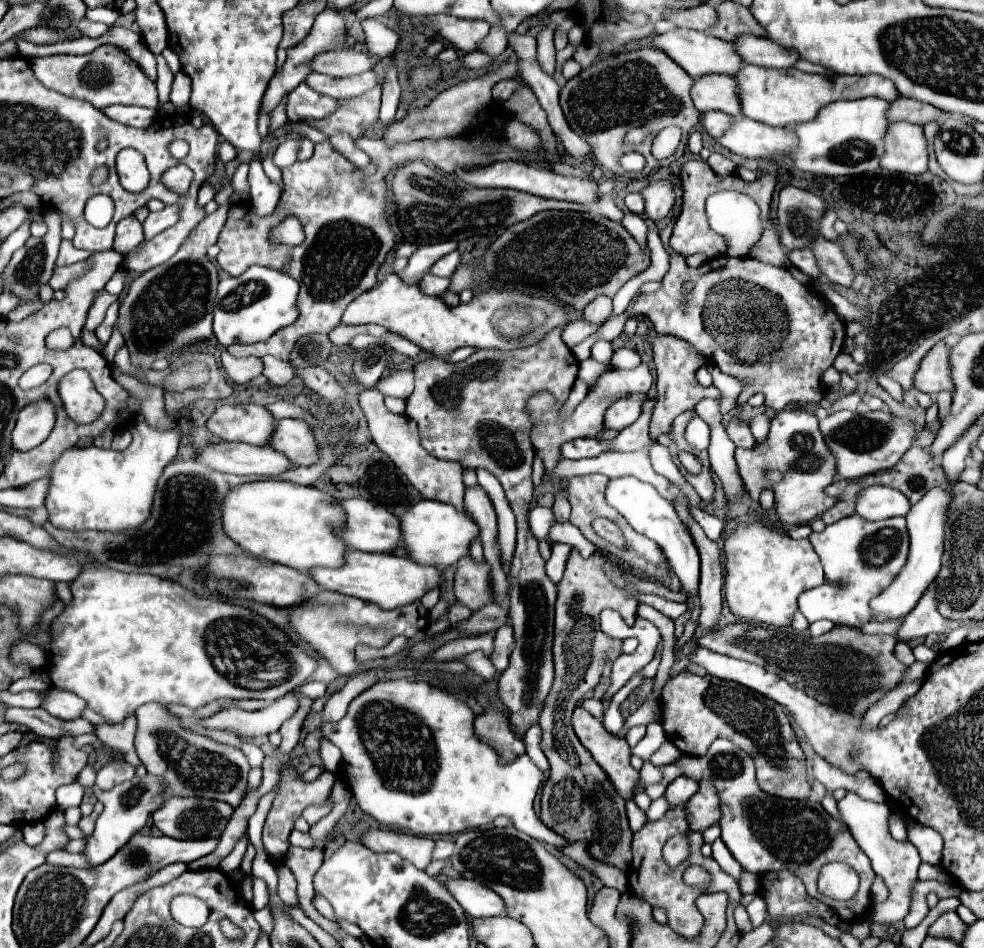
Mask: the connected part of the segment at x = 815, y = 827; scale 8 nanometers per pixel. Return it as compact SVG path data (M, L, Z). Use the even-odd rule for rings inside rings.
M725 737L715 739L705 757L683 755L679 759L679 765L685 769L687 777L695 781L711 779L715 783L721 797L721 809L723 809L723 817L719 821L721 839L745 871L769 873L769 871L787 869L805 883L807 893L811 897L821 899L833 911L849 911L849 915L839 915L845 923L857 923L867 917L863 913L869 909L869 897L871 897L869 891L875 879L871 863L867 855L859 849L855 839L851 837L847 825L833 819L821 807L821 803L789 801L789 799L779 799L763 793L755 781L753 759ZM831 861L841 861L857 869L861 877L861 887L853 901L845 901L845 903L833 901L829 897L821 897L819 891L811 891L811 883L817 881L821 865Z

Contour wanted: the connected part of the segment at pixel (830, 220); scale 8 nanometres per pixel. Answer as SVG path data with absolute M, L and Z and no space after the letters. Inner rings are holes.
M827 209L825 211L825 215L823 215L823 219L821 219L821 233L829 239L829 241L837 241L837 231L833 229L833 223L835 223L835 219L837 219L837 215L835 215L835 211L833 209Z

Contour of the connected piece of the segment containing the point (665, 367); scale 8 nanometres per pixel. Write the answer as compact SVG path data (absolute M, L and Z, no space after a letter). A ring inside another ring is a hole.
M657 335L653 341L653 361L657 367L657 403L655 403L649 433L651 433L651 439L657 439L661 433L669 431L671 421L679 413L695 409L697 401L703 397L719 399L719 391L717 391L717 387L701 387L695 381L697 367L701 367L707 361L703 359L701 353L697 353L697 349L691 349L691 345L687 345L687 341L679 341L677 337Z

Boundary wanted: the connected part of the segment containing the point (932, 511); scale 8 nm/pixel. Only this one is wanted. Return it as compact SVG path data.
M931 489L927 495L911 507L907 513L907 529L909 529L909 557L905 567L899 571L899 575L891 581L891 585L881 591L875 599L871 599L871 621L885 623L893 619L903 619L909 611L915 609L931 581L935 581L939 569L941 569L941 555L943 555L943 529L947 521L947 505L951 503L951 491L949 489Z

